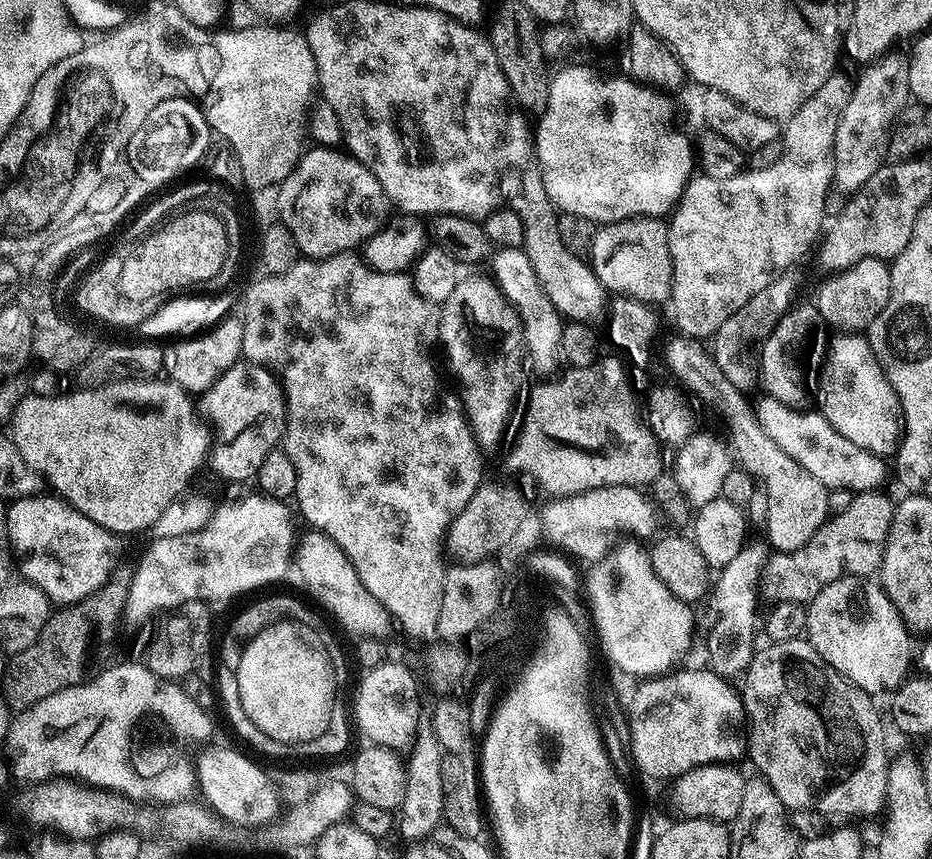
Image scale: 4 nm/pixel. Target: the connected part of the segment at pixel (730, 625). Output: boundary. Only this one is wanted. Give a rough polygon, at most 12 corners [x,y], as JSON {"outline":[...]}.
{"outline":[[747,543],[706,597],[707,667],[743,677],[758,649],[756,587],[770,556]]}

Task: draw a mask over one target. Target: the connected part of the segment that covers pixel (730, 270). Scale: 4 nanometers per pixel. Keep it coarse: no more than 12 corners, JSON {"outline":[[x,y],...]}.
{"outline":[[834,74],[774,166],[698,174],[667,221],[679,335],[713,337],[826,224]]}

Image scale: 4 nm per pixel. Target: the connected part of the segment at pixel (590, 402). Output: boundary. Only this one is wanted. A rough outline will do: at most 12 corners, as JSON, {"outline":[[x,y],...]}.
{"outline":[[608,356],[533,386],[508,464],[546,497],[662,474]]}

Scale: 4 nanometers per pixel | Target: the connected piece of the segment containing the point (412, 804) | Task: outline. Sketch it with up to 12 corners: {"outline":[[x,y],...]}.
{"outline":[[421,715],[406,756],[398,832],[408,842],[441,827],[444,747]]}

